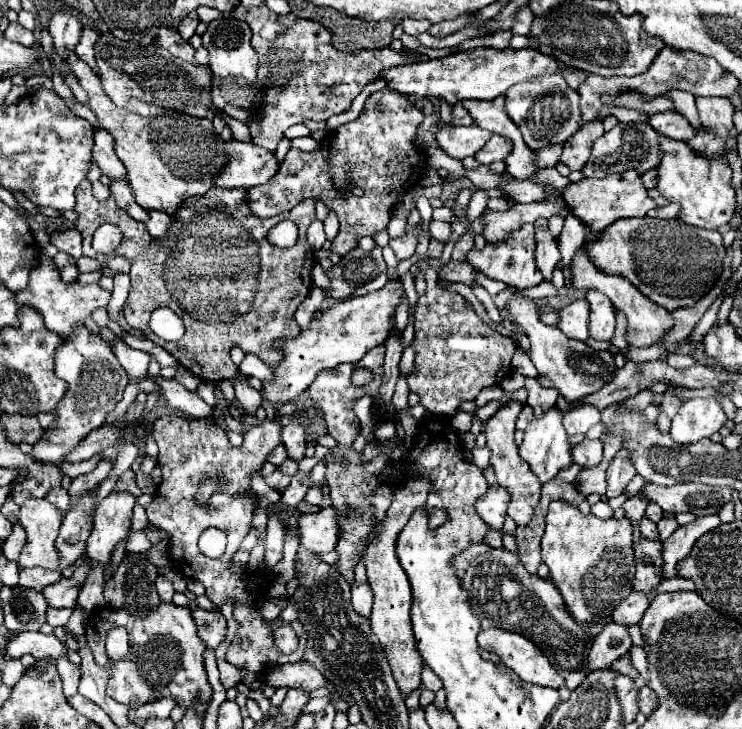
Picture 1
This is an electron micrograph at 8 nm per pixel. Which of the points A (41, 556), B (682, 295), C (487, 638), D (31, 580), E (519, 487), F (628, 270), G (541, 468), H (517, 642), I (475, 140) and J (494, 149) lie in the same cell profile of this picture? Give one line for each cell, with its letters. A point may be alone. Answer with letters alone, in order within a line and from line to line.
A
B F
C H
D
E
G
I
J

